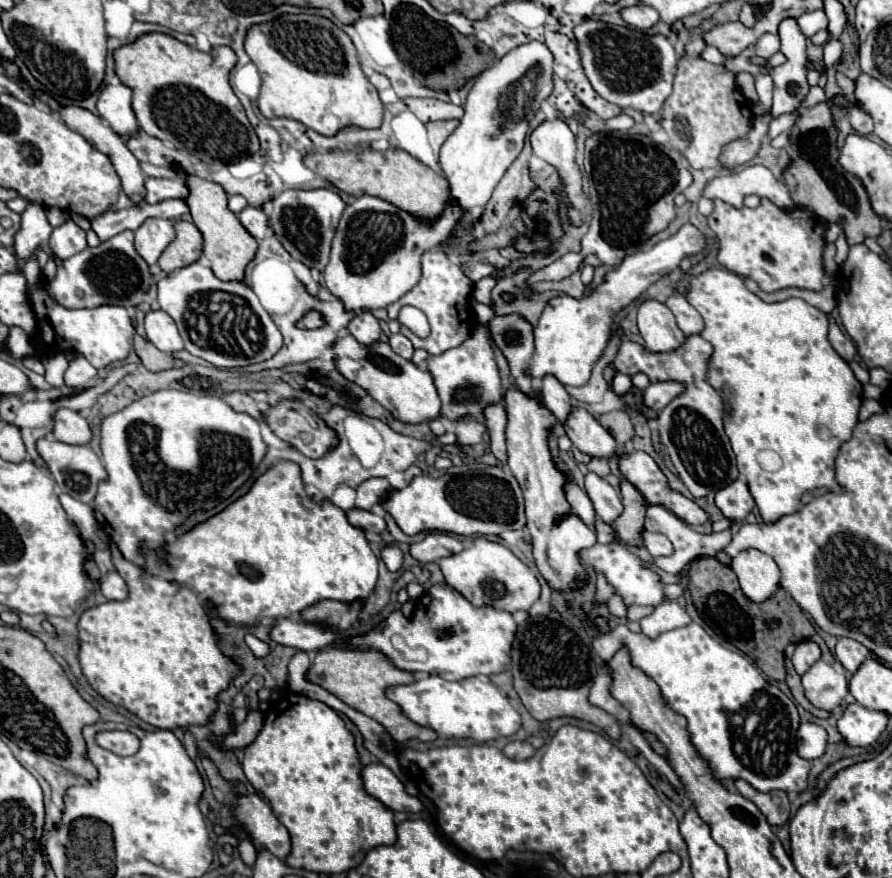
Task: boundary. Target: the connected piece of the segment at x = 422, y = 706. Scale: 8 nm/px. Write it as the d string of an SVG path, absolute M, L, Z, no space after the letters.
M425 676L407 686L395 686L387 690L387 696L403 706L403 712L419 726L433 728L439 736L449 738L473 738L477 742L489 742L499 736L513 736L521 728L519 712L491 682L477 676L449 682L441 676Z

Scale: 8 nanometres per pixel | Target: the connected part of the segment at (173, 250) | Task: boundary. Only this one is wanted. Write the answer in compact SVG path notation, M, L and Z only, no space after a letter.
M179 220L175 222L175 230L177 230L175 242L171 242L171 246L167 246L167 250L159 258L159 266L167 274L197 262L199 256L203 254L201 232L193 222Z

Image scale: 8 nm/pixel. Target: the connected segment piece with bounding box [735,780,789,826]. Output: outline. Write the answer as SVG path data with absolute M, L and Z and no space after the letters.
M735 780L735 788L737 788L737 792L743 798L751 800L765 814L765 818L767 818L767 822L771 826L781 826L781 824L787 822L787 818L789 818L789 800L787 800L787 794L777 792L777 796L775 794L769 796L769 794L759 792L759 790L753 792L753 786L749 786L743 780Z

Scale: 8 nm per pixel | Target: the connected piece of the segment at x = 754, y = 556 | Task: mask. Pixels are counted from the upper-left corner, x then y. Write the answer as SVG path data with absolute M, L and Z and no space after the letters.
M759 550L739 552L733 558L731 568L739 578L743 594L755 604L769 600L779 588L779 566L771 556Z

